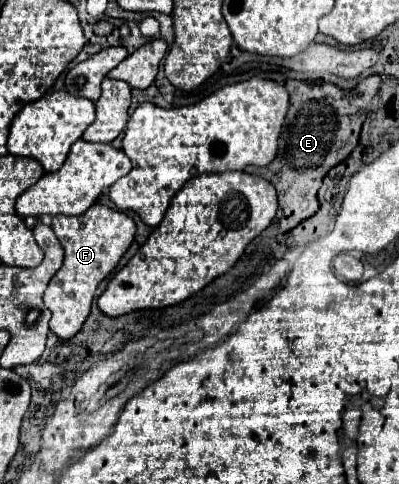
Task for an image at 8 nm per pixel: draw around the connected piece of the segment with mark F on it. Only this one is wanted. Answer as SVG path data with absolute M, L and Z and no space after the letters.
M94 204L80 216L54 216L52 230L58 236L64 248L64 264L50 280L44 292L44 304L52 312L50 330L60 340L70 340L84 324L90 314L90 306L96 294L98 284L116 268L122 254L134 240L136 224L134 220L120 212L102 204Z

